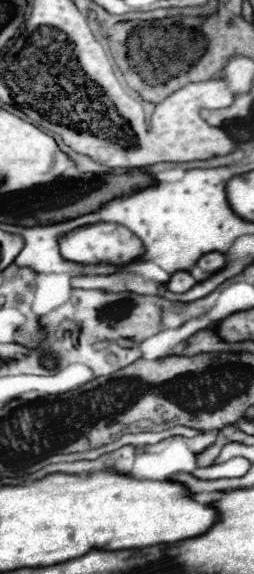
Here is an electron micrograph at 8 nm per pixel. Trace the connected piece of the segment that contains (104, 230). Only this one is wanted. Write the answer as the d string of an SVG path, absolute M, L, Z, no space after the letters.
M98 223L90 227L80 227L76 231L70 231L60 239L60 251L66 259L82 263L82 265L96 265L96 263L112 263L112 265L124 265L132 261L134 257L142 255L142 243L138 237L134 237L132 231L128 231L122 225L116 223Z

